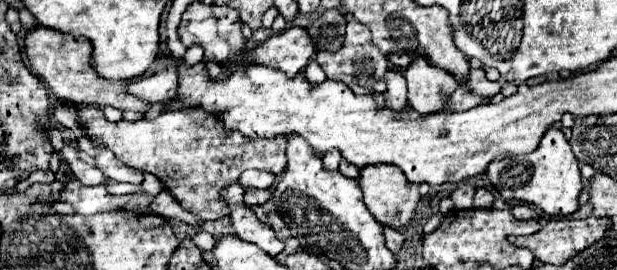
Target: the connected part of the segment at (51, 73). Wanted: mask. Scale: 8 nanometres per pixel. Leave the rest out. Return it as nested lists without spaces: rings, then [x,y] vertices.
[[[43,25],[33,27],[25,35],[25,53],[29,57],[31,69],[37,77],[41,77],[51,93],[67,103],[73,105],[93,105],[93,107],[115,107],[121,111],[147,111],[149,103],[141,101],[135,95],[127,93],[129,81],[109,81],[103,77],[97,77],[97,71],[91,69],[91,51],[93,47],[89,45],[89,39],[75,39],[69,33],[59,33],[57,29],[49,29]]]

